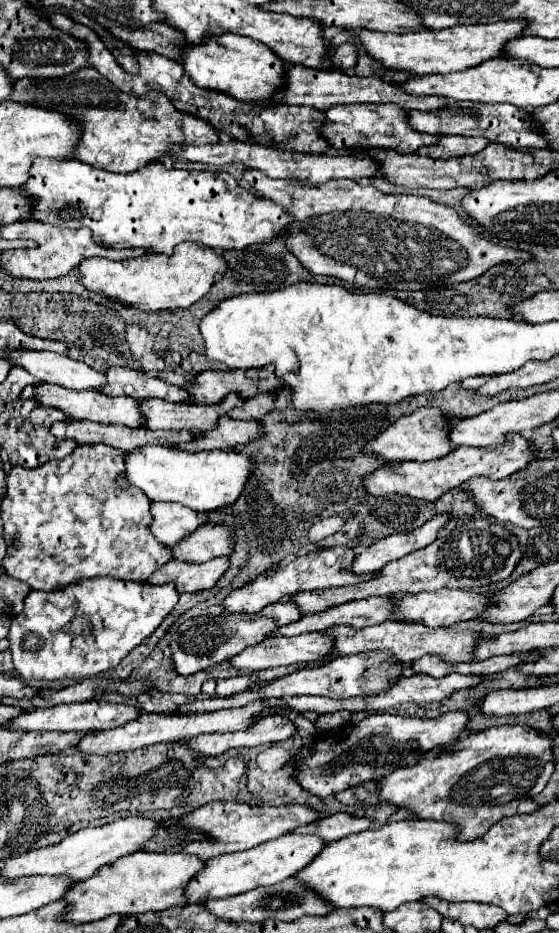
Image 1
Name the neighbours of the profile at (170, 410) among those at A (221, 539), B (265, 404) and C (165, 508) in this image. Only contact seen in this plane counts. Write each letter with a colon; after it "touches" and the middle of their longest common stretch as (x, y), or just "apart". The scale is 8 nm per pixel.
A: apart
B: touches (235, 407)
C: apart

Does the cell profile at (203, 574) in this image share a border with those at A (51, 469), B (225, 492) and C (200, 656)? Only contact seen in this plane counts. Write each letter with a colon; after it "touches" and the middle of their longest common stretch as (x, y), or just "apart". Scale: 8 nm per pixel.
A: touches (157, 568)
B: apart
C: apart

